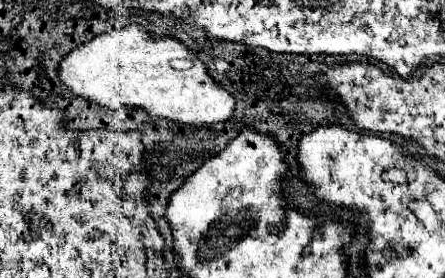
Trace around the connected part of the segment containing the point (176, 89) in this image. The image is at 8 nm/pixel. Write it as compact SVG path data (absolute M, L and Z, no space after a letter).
M128 25L98 35L72 49L58 65L58 79L74 97L106 109L140 109L178 125L212 125L228 121L234 97L206 71L204 63L172 37L152 39L142 27Z

